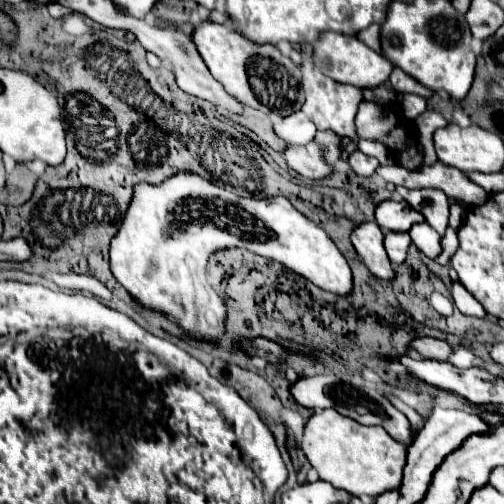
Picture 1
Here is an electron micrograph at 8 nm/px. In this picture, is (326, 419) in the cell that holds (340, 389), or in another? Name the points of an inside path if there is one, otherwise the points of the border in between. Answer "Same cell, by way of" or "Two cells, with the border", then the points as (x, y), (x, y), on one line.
Two cells, with the border (313, 411), (333, 408), (342, 416), (356, 420), (357, 423), (380, 425), (392, 438), (403, 444)

